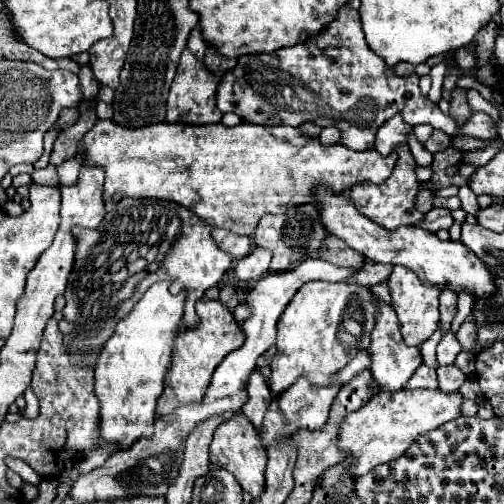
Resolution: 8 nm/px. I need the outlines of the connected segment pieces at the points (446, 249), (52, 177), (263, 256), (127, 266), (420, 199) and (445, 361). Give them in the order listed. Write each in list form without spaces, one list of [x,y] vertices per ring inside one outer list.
[[[318,189],[316,193],[318,209],[322,215],[322,221],[326,229],[344,239],[348,247],[364,253],[366,259],[374,263],[388,263],[388,265],[402,265],[406,269],[412,269],[422,283],[436,285],[436,287],[448,287],[456,293],[468,291],[476,299],[490,297],[496,289],[494,275],[486,269],[486,265],[460,241],[440,241],[434,233],[428,233],[418,227],[400,227],[394,233],[388,233],[388,229],[380,229],[374,221],[366,219],[362,213],[356,211],[356,207],[350,203],[344,195],[332,195],[328,189]]]
[[[48,165],[44,169],[38,169],[36,173],[32,173],[34,183],[38,185],[58,185],[58,175],[56,175],[56,167]]]
[[[258,245],[252,247],[252,251],[248,253],[248,257],[238,259],[236,263],[236,277],[240,281],[258,281],[260,277],[264,277],[270,269],[270,259],[272,253],[268,249],[262,249]]]
[[[124,197],[114,205],[114,211],[108,211],[104,221],[96,229],[80,229],[74,227],[72,235],[76,239],[76,255],[74,255],[74,267],[68,275],[68,287],[66,287],[66,307],[64,307],[64,319],[74,325],[74,333],[70,339],[70,347],[80,353],[98,353],[102,345],[112,337],[114,327],[120,319],[124,319],[132,307],[142,299],[146,289],[158,281],[170,279],[170,293],[178,295],[186,289],[186,305],[184,305],[184,317],[182,317],[182,329],[192,329],[198,323],[198,315],[194,311],[194,303],[204,295],[206,289],[214,287],[226,269],[232,263],[232,257],[228,253],[222,253],[222,249],[216,249],[216,243],[210,237],[210,227],[200,221],[190,209],[184,209],[182,205],[176,205],[174,201],[162,201],[162,199],[132,199]]]
[[[420,189],[418,195],[416,195],[416,207],[418,207],[422,213],[428,213],[428,211],[432,209],[432,191]]]
[[[449,330],[443,335],[436,348],[436,357],[439,365],[449,365],[454,363],[456,356],[462,351],[456,335]]]

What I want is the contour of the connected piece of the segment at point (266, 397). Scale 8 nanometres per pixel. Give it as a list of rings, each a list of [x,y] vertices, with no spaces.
[[[254,369],[252,377],[248,381],[248,403],[244,405],[242,411],[256,429],[262,427],[262,419],[264,419],[264,413],[268,411],[270,401],[272,401],[272,395],[268,389],[268,383],[266,383],[264,375],[258,369]]]

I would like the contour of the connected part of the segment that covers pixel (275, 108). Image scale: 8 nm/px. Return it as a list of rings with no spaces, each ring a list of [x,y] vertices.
[[[342,7],[336,21],[324,29],[324,33],[312,37],[312,41],[304,45],[294,45],[288,49],[278,49],[276,53],[260,53],[260,55],[248,55],[240,57],[238,65],[246,65],[246,73],[240,75],[238,71],[230,71],[222,77],[218,85],[218,109],[222,113],[236,113],[240,115],[246,123],[256,123],[256,125],[290,125],[298,127],[300,123],[314,121],[320,127],[338,127],[342,131],[342,145],[352,147],[354,151],[366,151],[374,147],[374,135],[394,115],[402,115],[402,119],[408,125],[420,125],[420,123],[430,123],[434,129],[444,131],[446,135],[469,135],[482,140],[493,139],[498,136],[498,129],[492,118],[484,112],[476,111],[472,114],[472,121],[464,127],[458,129],[456,121],[452,117],[444,115],[438,105],[434,105],[430,99],[422,97],[418,89],[418,75],[408,75],[408,77],[398,77],[394,75],[392,69],[386,67],[382,57],[376,57],[372,49],[368,47],[364,39],[364,31],[358,19],[358,11],[350,7]]]

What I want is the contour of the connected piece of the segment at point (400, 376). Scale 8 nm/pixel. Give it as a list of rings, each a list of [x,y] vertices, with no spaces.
[[[378,301],[378,315],[376,315],[376,325],[372,329],[372,343],[368,347],[372,365],[372,377],[382,385],[382,391],[400,391],[404,387],[404,383],[412,377],[412,373],[422,365],[422,355],[418,347],[408,347],[402,341],[400,335],[400,327],[398,327],[398,317],[394,313],[394,309],[384,303]]]

